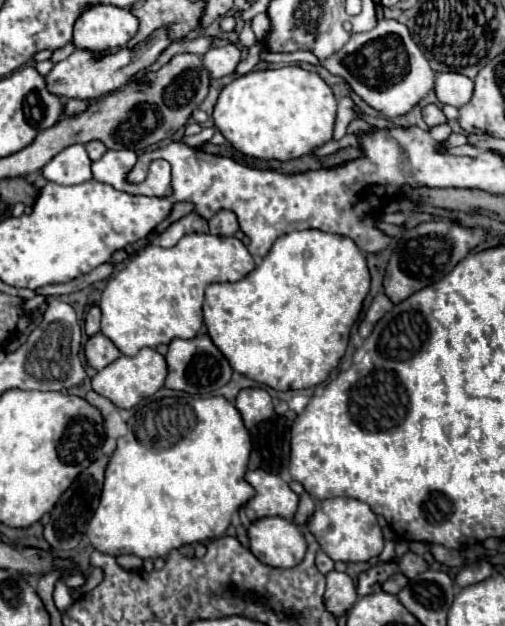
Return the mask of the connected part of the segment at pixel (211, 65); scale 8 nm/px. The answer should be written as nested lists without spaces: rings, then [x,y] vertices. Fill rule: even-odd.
[[[235,44],[217,46],[217,48],[211,48],[207,54],[203,54],[203,64],[213,78],[233,74],[239,62],[241,62],[241,50]]]

